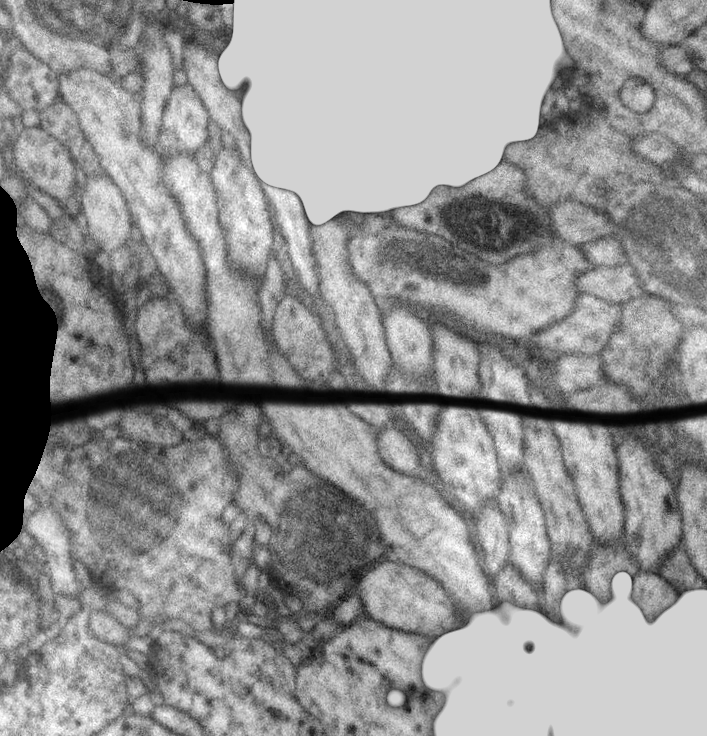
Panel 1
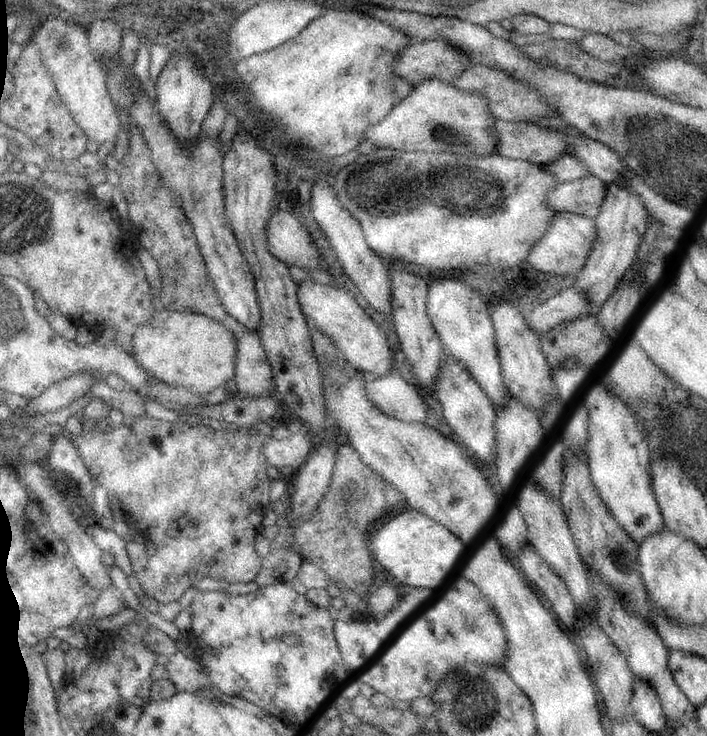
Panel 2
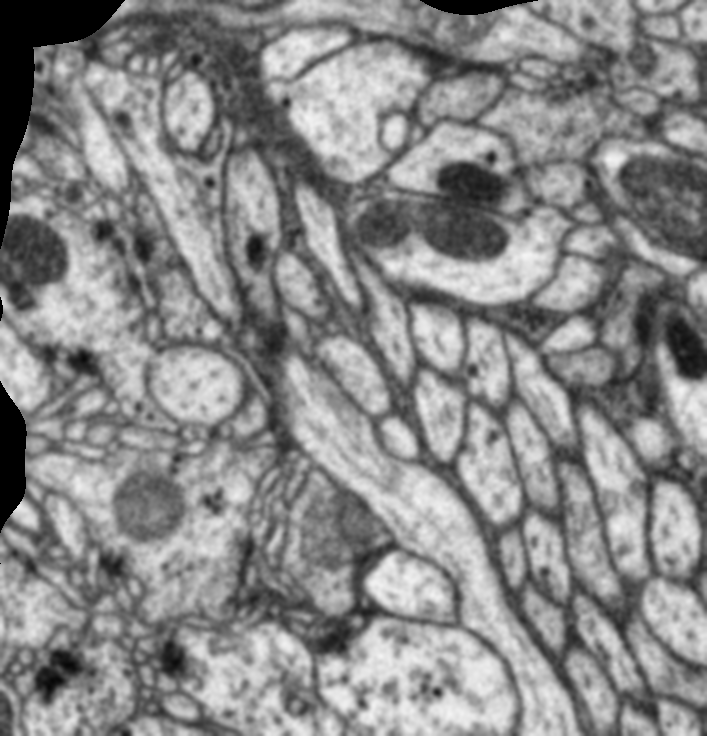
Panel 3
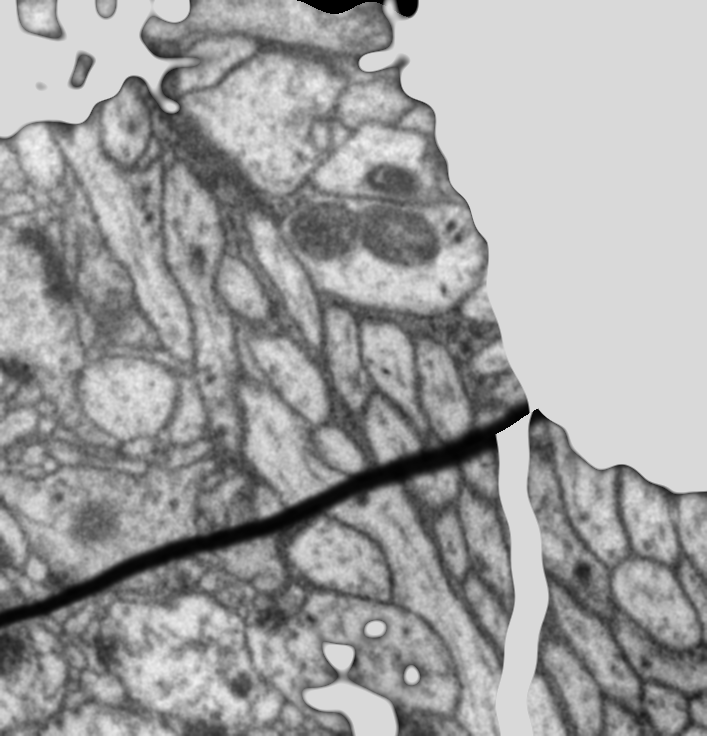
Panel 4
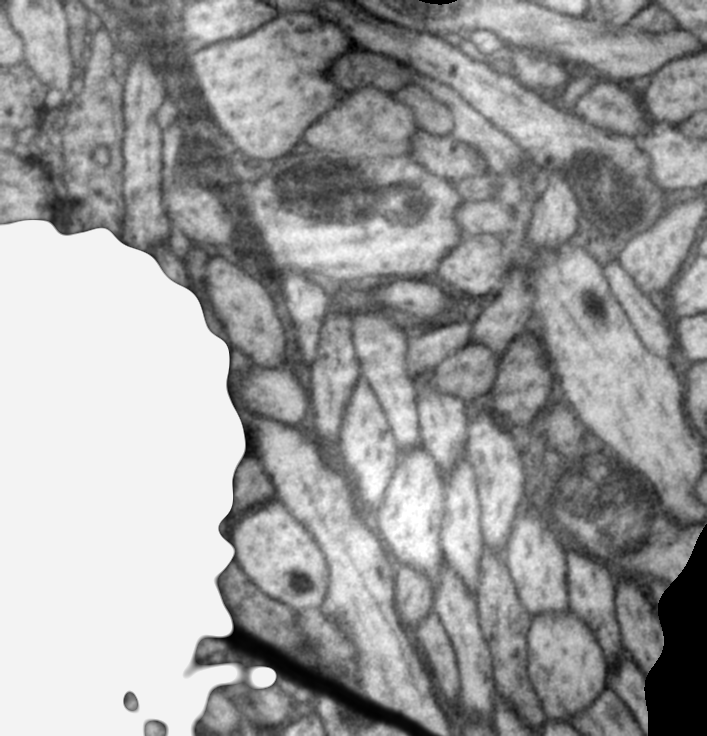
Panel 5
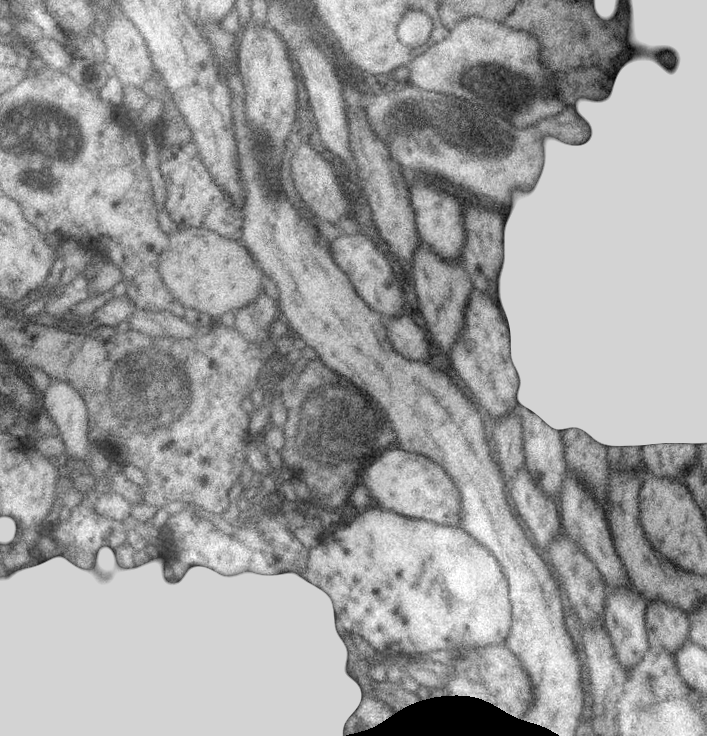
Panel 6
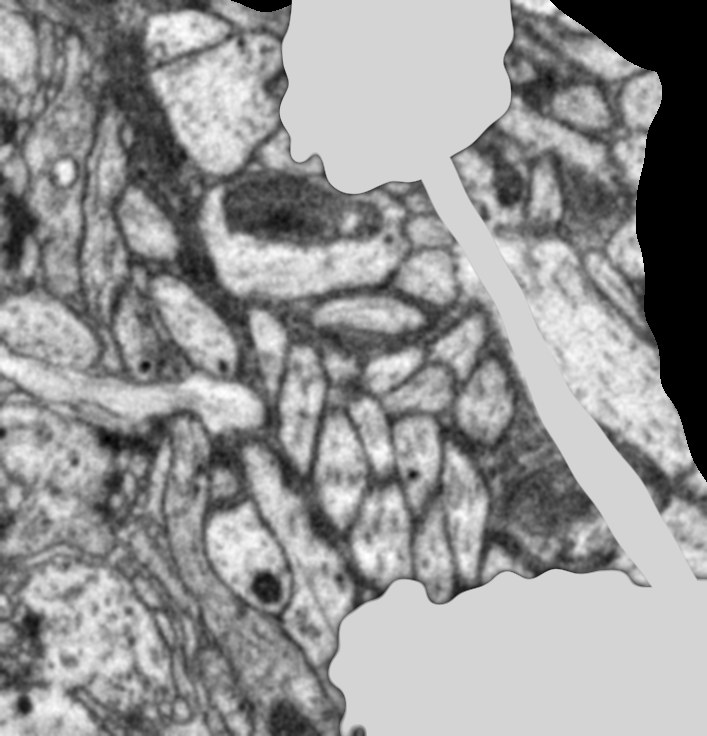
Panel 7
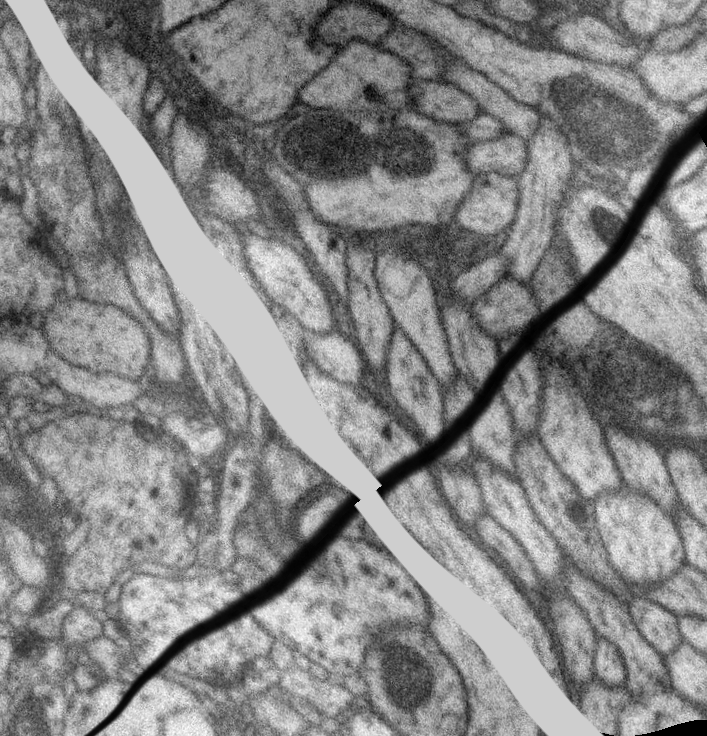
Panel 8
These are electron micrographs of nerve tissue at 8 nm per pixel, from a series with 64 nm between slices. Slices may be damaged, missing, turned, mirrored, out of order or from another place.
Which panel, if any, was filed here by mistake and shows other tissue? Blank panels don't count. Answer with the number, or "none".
none

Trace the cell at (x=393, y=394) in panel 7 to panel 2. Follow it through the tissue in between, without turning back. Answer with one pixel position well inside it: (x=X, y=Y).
(x=584, y=340)

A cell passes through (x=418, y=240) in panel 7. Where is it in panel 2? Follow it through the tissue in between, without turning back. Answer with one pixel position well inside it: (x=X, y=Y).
(x=584, y=198)

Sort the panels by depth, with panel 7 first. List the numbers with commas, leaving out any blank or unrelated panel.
7, 5, 8, 2, 4, 3, 6, 1

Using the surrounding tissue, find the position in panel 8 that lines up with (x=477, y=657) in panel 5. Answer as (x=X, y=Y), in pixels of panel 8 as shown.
(x=547, y=556)

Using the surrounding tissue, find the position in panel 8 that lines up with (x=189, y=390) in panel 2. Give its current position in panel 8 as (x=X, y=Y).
(x=114, y=382)

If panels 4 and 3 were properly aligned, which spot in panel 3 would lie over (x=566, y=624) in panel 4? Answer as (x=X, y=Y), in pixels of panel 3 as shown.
(x=593, y=647)

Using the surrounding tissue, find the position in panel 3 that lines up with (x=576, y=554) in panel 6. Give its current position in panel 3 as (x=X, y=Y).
(x=585, y=649)

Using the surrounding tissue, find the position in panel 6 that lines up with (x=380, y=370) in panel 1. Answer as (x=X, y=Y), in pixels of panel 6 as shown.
(x=400, y=226)

